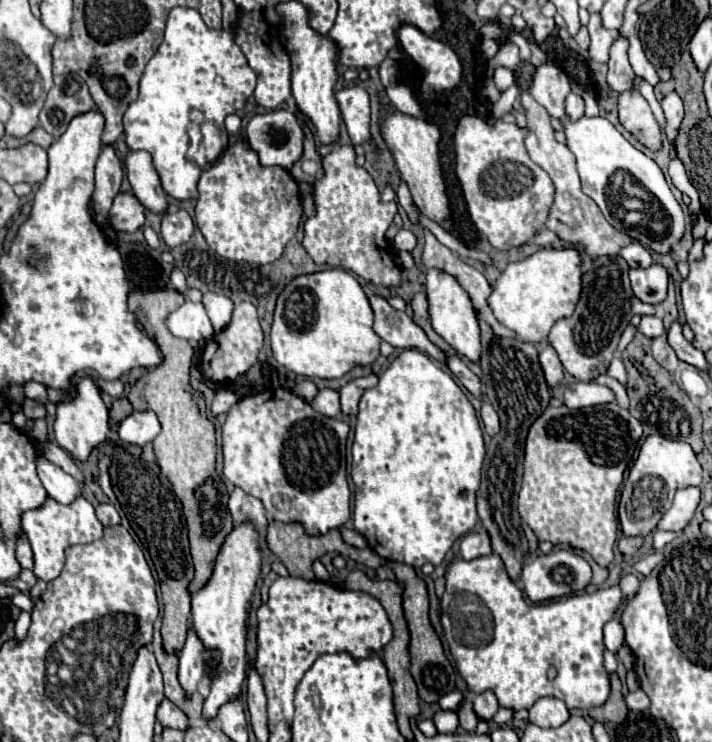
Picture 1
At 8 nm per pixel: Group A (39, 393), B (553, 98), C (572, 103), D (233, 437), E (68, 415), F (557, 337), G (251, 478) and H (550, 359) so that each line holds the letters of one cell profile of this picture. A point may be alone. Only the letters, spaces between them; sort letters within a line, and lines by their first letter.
A
B
C
D G
E
F
H

